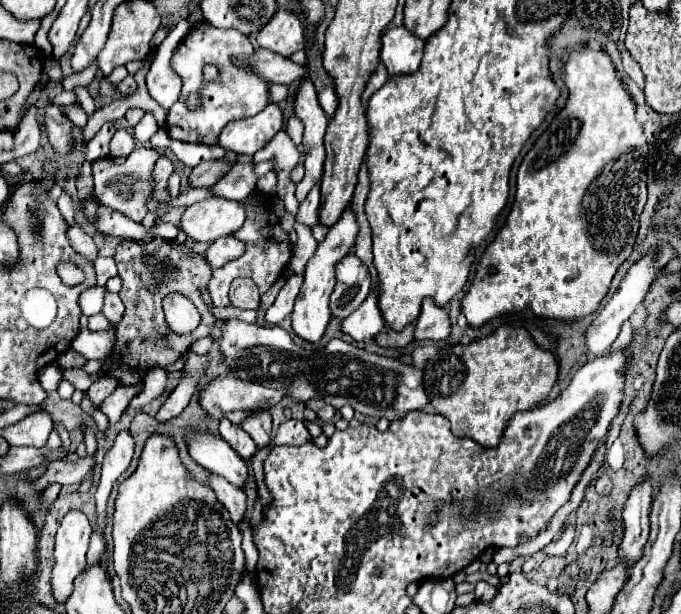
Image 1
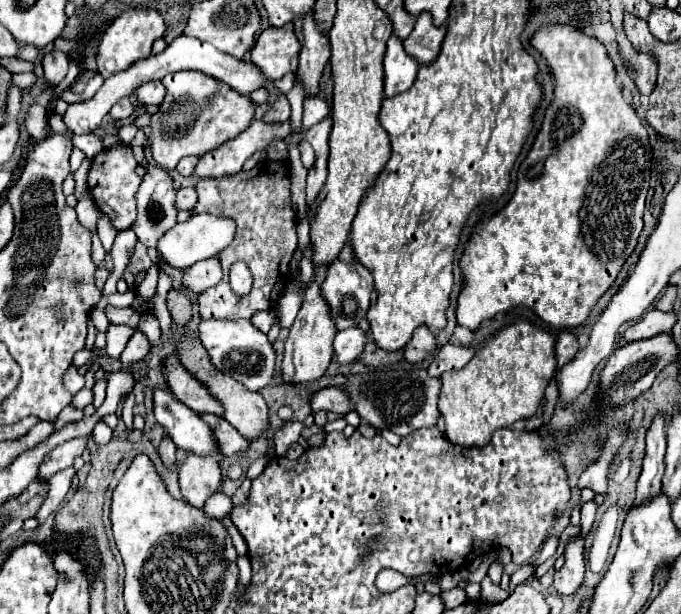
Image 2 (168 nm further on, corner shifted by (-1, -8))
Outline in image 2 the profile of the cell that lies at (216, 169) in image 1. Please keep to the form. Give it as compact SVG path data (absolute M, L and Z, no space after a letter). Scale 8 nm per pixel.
M182 187L176 191L176 207L178 209L192 209L196 205L196 189L194 187Z

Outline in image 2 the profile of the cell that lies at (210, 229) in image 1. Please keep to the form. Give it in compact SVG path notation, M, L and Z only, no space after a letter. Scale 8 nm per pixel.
M200 213L188 219L186 223L176 223L170 231L166 231L166 235L158 241L158 251L164 263L188 269L196 261L216 257L224 247L230 245L234 233L236 233L236 223L232 219L222 215L212 215L212 213Z

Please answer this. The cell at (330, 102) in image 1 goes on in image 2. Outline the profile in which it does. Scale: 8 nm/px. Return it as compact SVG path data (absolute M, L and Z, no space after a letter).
M320 97L306 99L306 101L304 101L304 117L302 117L302 127L300 127L298 131L308 129L310 125L320 123L322 119L326 119L326 117L328 117L328 113L330 113L328 109L330 109L330 105L328 105L324 99L320 99Z

